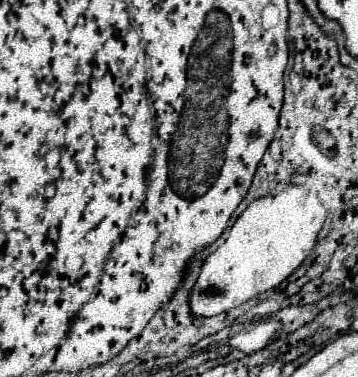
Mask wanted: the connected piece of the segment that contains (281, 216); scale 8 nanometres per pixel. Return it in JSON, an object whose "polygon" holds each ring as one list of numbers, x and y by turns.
{"polygon":[[289,184,277,194,251,200,225,230,219,246,201,262,187,302,193,316,215,316,279,286,317,242,327,210,315,190]]}

